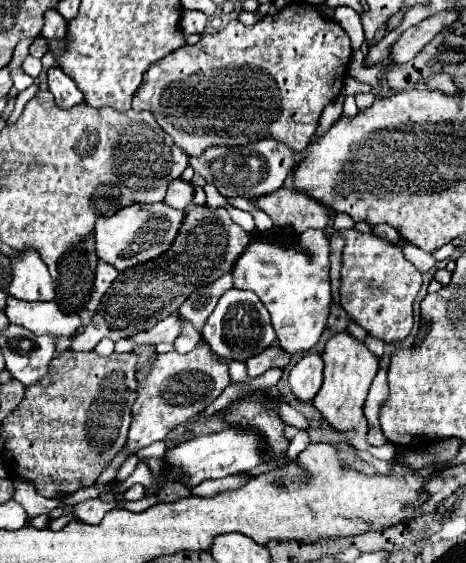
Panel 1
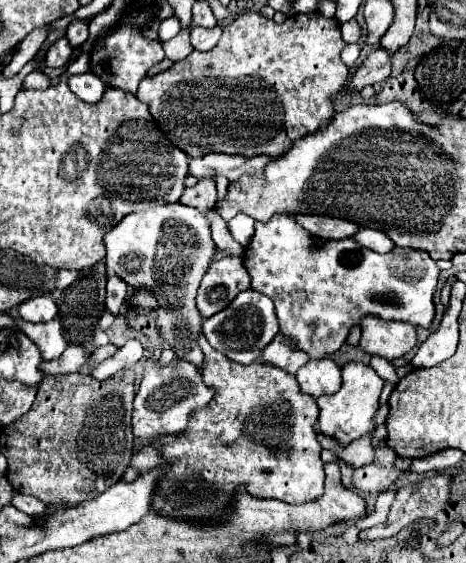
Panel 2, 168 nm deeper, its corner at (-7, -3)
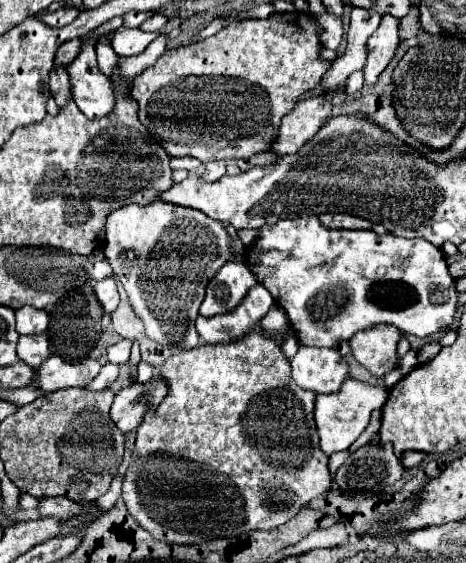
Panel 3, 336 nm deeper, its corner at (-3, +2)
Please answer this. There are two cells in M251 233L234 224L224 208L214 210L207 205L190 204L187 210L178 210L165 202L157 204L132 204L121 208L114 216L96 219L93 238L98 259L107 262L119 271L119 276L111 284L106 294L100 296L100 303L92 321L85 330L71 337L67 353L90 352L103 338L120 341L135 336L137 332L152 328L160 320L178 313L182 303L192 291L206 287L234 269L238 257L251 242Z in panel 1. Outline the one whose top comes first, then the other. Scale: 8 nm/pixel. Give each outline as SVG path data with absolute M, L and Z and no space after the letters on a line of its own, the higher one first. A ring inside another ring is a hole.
M165 202L132 204L121 208L114 216L99 217L93 231L98 259L107 262L119 272L148 263L168 252L175 236L180 233L185 217L185 211L172 208Z
M190 204L178 236L168 252L148 262L119 272L100 303L92 321L85 330L71 337L67 353L90 352L103 338L120 341L135 336L137 332L152 328L160 320L178 313L182 303L192 291L206 287L234 269L238 257L251 242L251 233L234 224L224 208L214 210L207 205Z

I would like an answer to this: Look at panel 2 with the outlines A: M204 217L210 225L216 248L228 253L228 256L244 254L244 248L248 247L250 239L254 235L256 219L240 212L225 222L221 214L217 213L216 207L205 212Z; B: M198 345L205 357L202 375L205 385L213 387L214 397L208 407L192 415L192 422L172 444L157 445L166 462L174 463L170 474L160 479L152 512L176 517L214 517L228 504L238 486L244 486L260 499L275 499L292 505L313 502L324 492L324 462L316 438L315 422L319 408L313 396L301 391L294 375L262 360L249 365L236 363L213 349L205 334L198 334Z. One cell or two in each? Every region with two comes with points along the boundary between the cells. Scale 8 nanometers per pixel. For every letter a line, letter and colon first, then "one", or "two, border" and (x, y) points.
A: two, border (227, 222), (228, 232), (243, 248)
B: one

